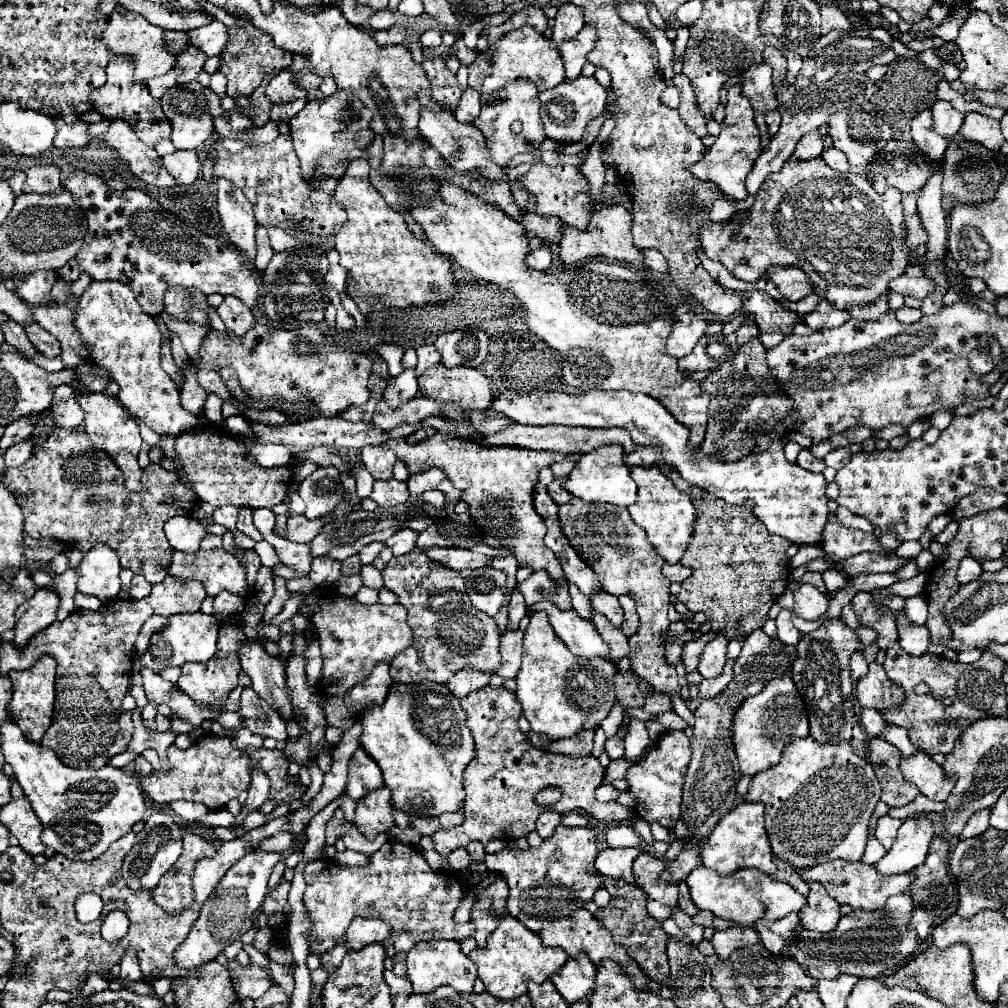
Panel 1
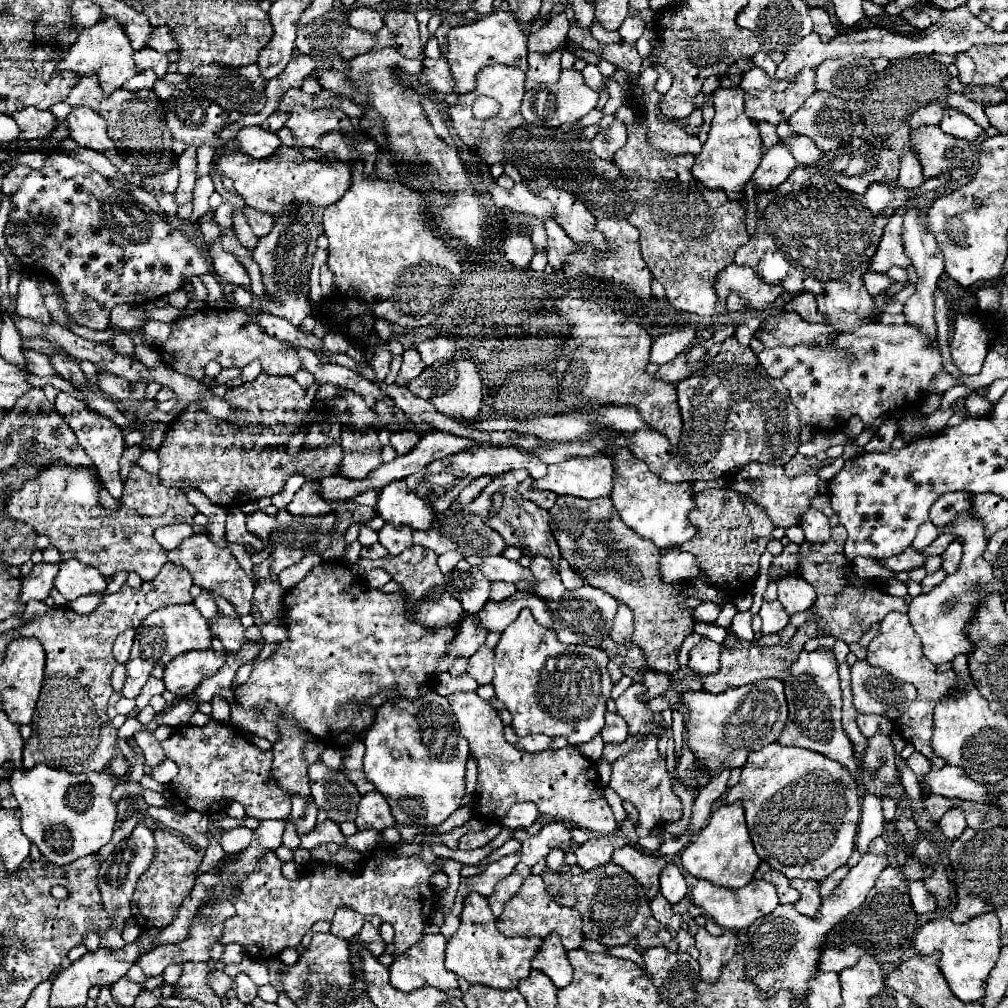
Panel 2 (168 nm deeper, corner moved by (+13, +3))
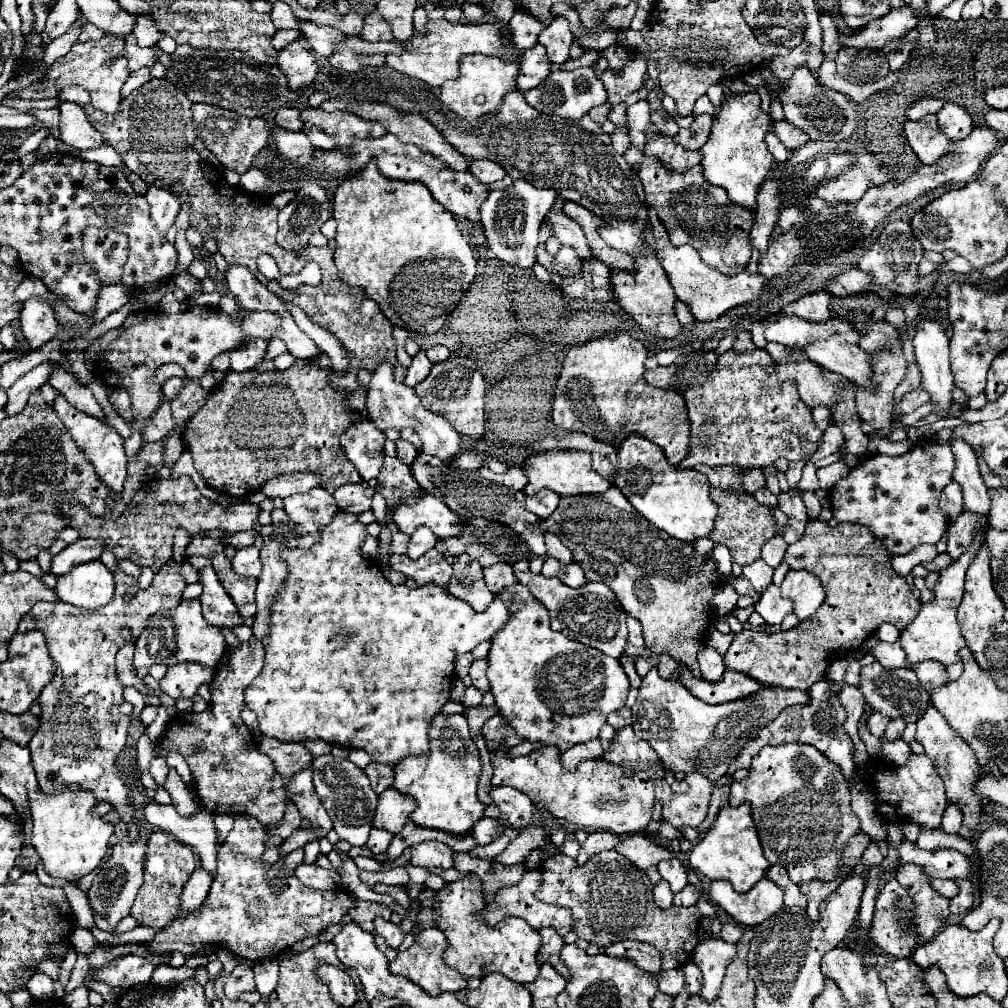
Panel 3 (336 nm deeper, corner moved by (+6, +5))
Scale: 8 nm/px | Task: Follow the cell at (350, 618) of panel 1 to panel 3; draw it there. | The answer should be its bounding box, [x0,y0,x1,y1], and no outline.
[244,511,512,765]

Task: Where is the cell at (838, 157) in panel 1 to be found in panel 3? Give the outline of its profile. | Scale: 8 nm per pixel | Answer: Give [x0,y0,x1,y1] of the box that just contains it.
[774,121,810,151]

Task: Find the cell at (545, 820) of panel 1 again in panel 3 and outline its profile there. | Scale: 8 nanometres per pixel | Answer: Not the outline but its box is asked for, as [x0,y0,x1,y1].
[490,787,536,829]

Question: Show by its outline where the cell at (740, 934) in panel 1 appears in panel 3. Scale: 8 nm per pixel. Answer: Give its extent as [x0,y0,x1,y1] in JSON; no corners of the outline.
[694,937,736,1001]

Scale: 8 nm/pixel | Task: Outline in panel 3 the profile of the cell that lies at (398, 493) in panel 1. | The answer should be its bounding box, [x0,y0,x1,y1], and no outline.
[392,493,462,537]

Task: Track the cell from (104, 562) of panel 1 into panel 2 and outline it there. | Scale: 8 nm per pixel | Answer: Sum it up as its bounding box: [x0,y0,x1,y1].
[55,559,107,601]

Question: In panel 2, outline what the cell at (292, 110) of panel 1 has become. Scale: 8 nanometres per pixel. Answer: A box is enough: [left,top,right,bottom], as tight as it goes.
[263,111,287,131]

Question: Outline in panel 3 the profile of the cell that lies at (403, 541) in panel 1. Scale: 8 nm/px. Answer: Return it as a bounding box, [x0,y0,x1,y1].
[406,525,438,559]

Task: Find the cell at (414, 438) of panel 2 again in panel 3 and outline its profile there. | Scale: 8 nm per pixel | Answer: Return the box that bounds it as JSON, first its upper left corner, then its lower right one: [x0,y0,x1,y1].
[396,439,418,465]

